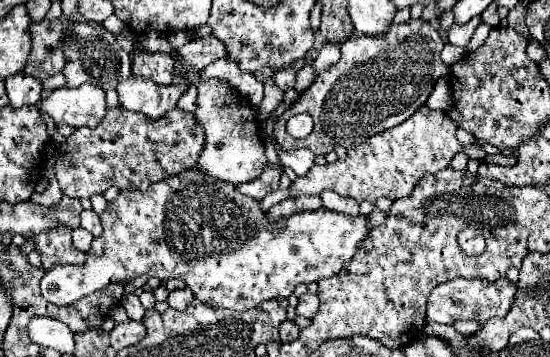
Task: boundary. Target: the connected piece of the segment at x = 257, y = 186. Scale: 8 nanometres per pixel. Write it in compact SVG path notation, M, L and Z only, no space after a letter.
M267 163L267 167L263 169L261 177L257 177L257 179L253 179L253 181L249 181L249 183L243 183L243 185L239 185L237 189L239 189L243 195L255 197L255 199L263 199L267 193L279 189L281 173L283 173L283 167L273 165L273 163Z

